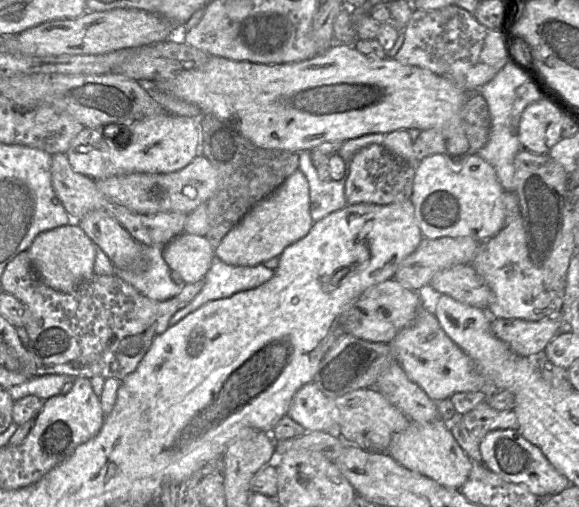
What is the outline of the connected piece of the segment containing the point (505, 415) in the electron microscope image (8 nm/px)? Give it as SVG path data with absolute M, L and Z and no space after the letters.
M487 401L463 414L462 418L471 436L479 443L479 447L481 440L490 431L506 428L518 430L517 417L513 410L495 410Z

